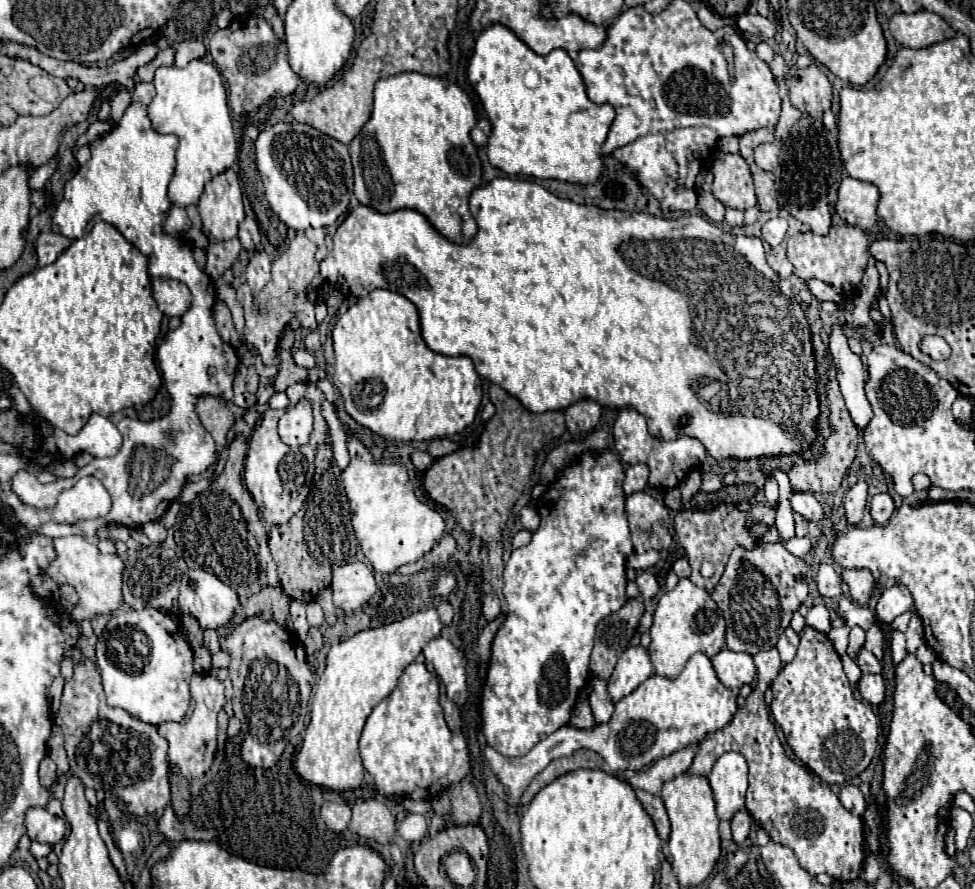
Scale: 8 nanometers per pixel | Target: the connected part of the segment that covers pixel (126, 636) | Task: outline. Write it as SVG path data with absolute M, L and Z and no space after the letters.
M117 609L97 645L97 667L101 671L103 689L111 707L121 707L139 721L161 725L167 721L183 721L191 693L189 683L195 675L193 649L189 647L181 627L161 609Z

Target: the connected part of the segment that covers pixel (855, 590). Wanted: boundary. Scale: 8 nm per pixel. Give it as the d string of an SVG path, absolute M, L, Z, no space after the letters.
M843 569L841 579L849 585L849 593L851 593L853 601L857 601L859 605L867 603L873 583L875 583L869 569Z

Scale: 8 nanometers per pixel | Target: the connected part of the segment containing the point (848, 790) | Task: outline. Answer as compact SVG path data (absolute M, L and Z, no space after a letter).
M855 785L843 787L841 793L839 793L839 801L841 801L841 805L843 805L847 811L851 811L851 813L857 815L857 817L863 817L865 809L867 809L865 797L863 797L863 793L859 791L859 787L855 787Z

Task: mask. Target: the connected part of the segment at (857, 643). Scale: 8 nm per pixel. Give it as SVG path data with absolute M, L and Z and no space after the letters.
M853 627L849 633L849 649L847 649L849 657L857 659L857 653L861 651L863 643L865 643L865 631L861 627Z

